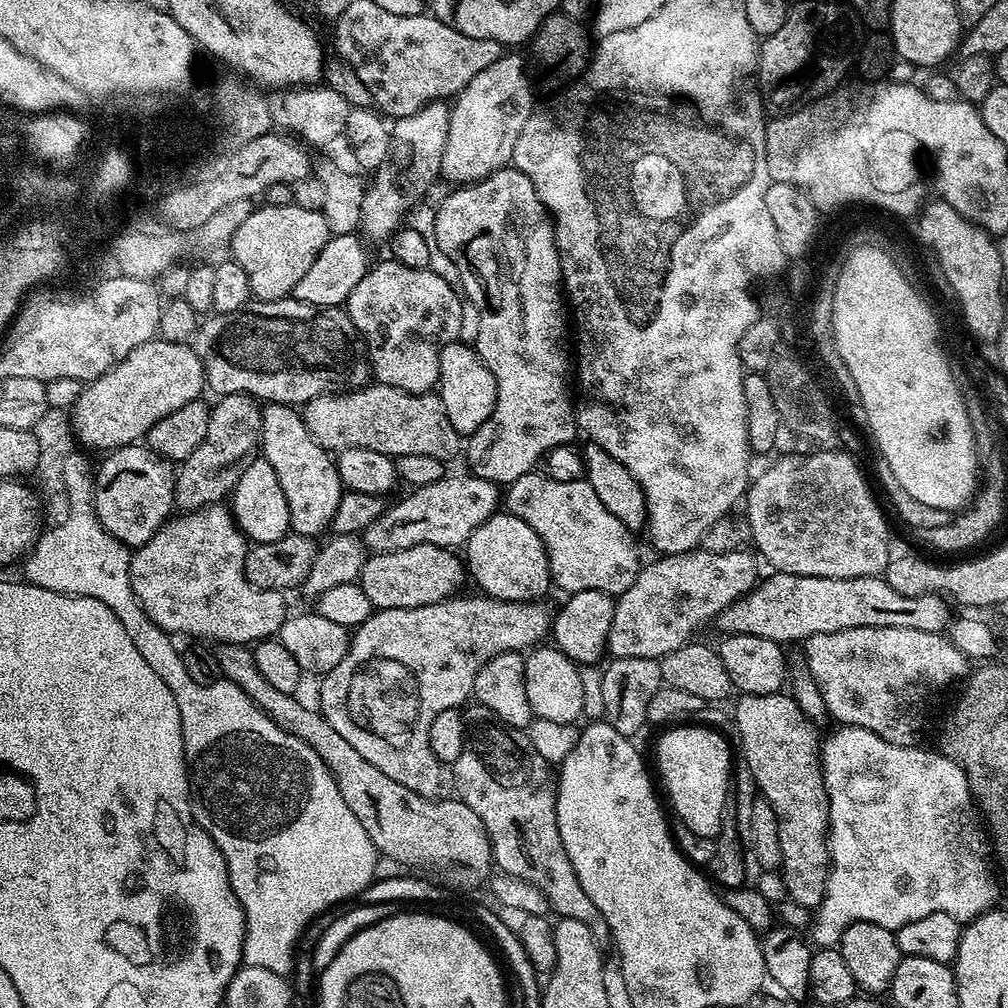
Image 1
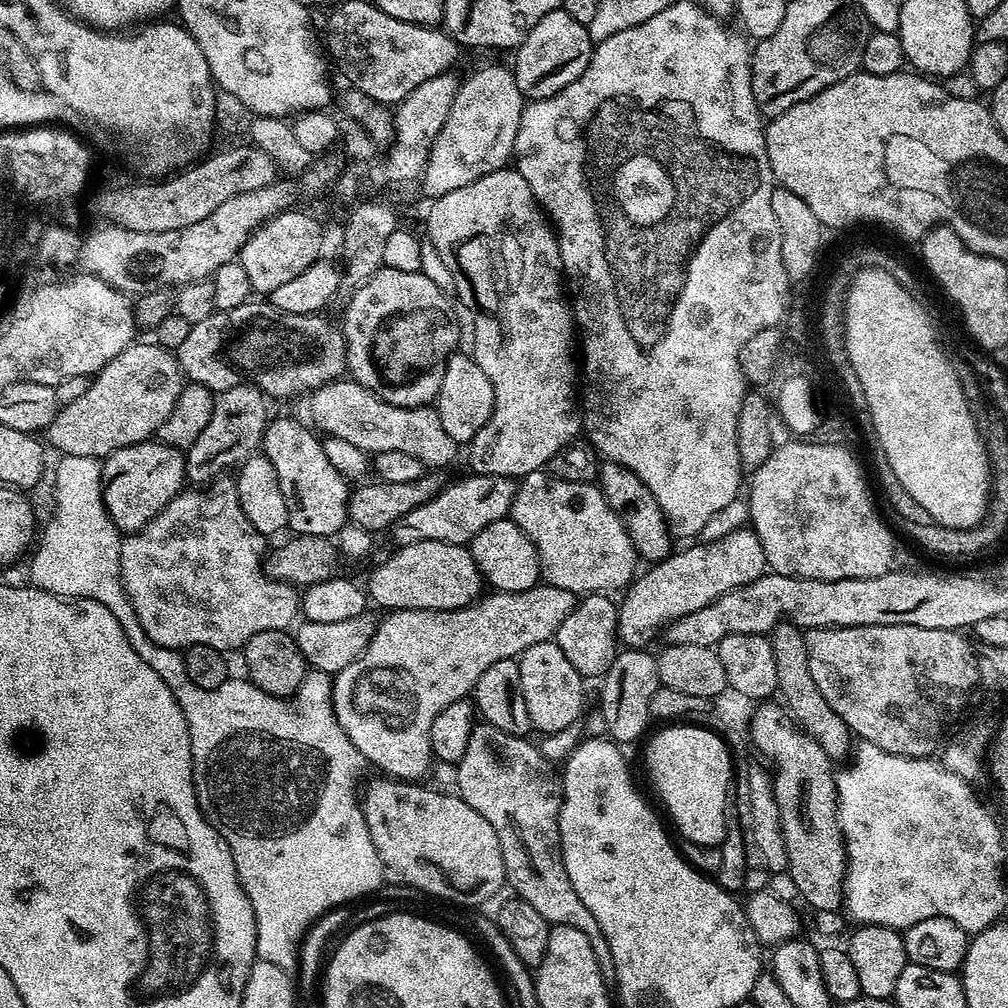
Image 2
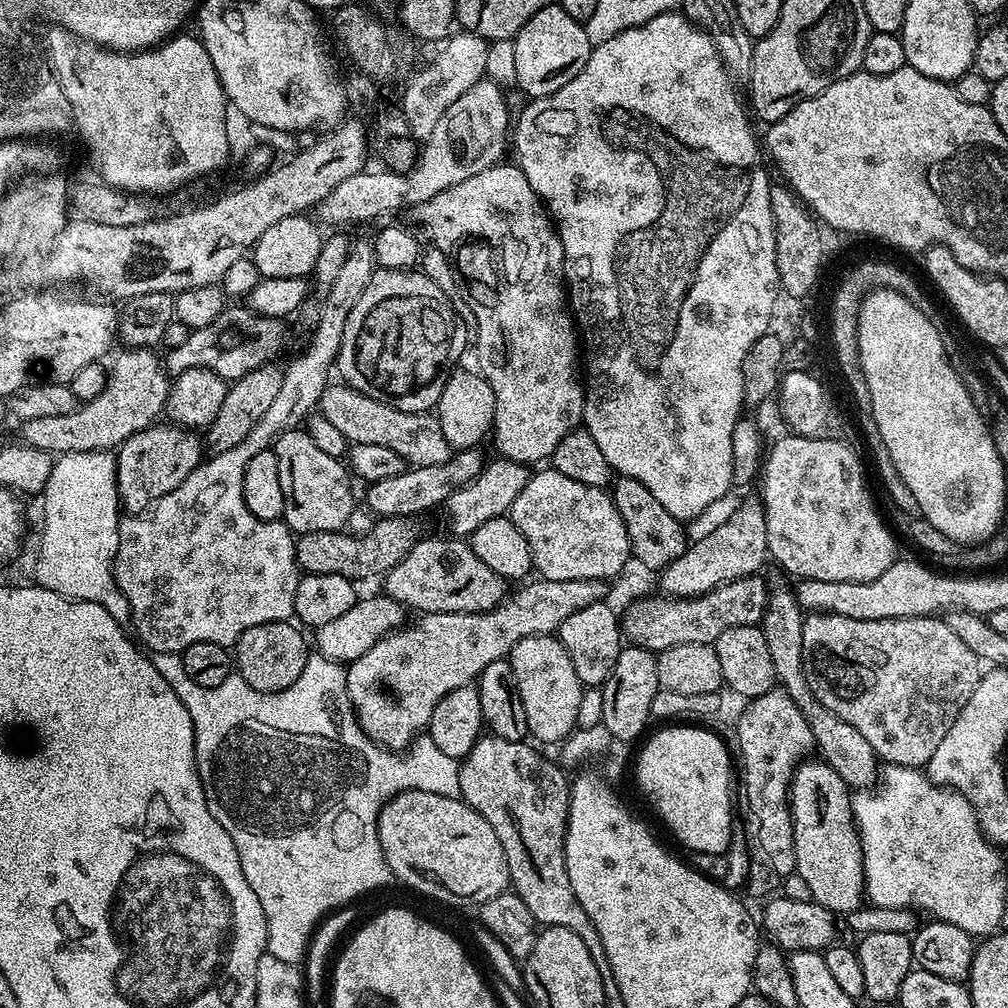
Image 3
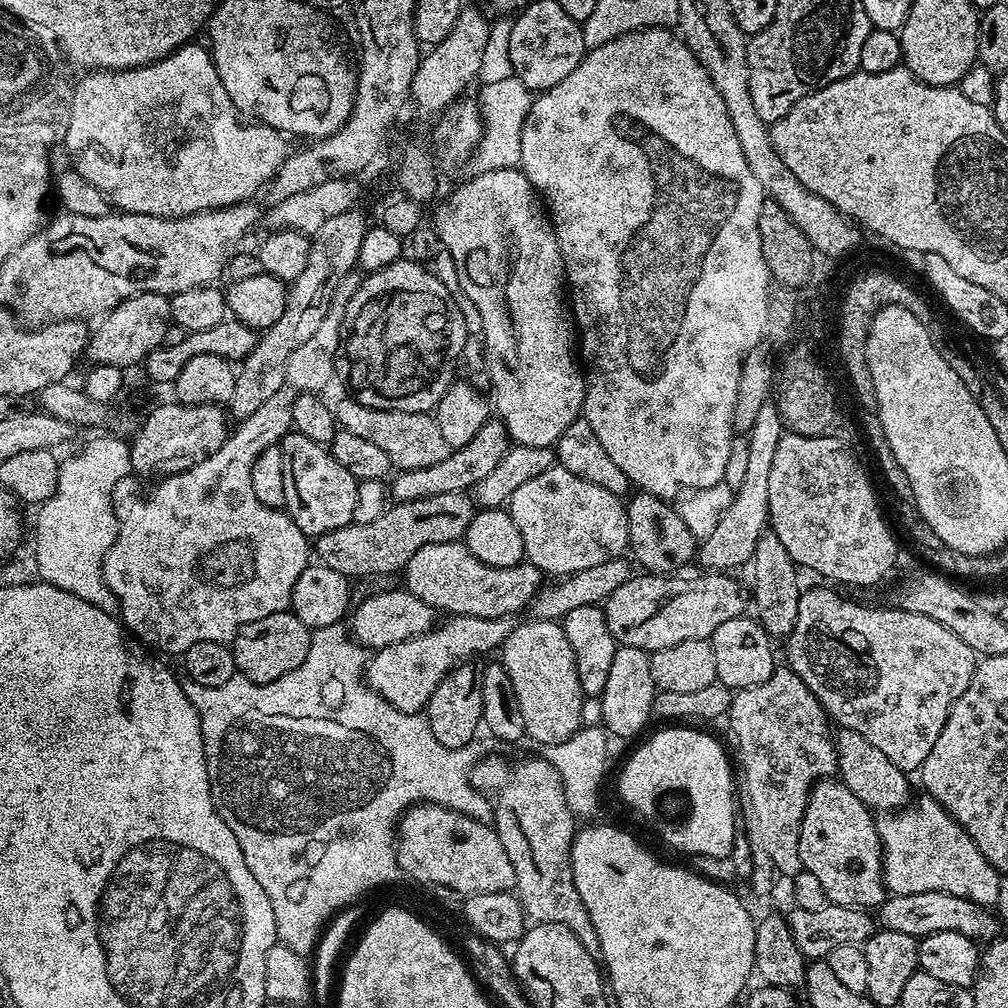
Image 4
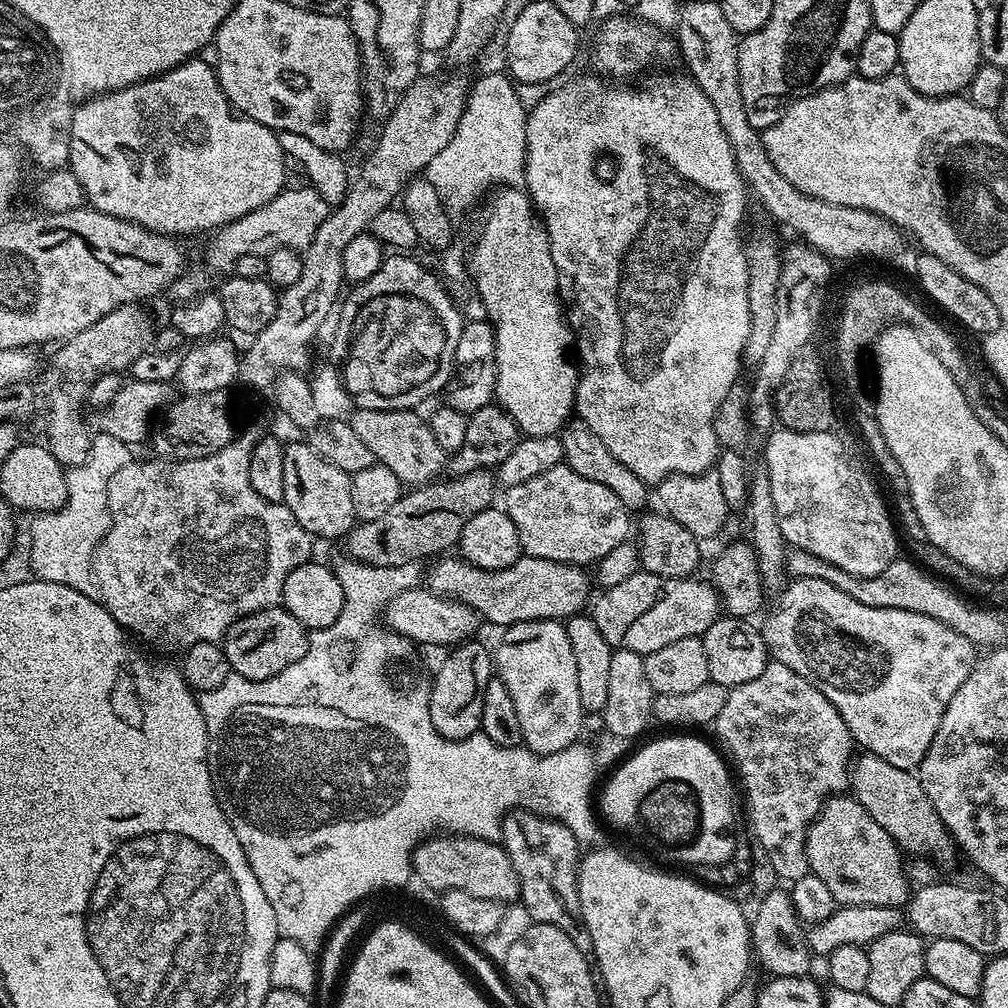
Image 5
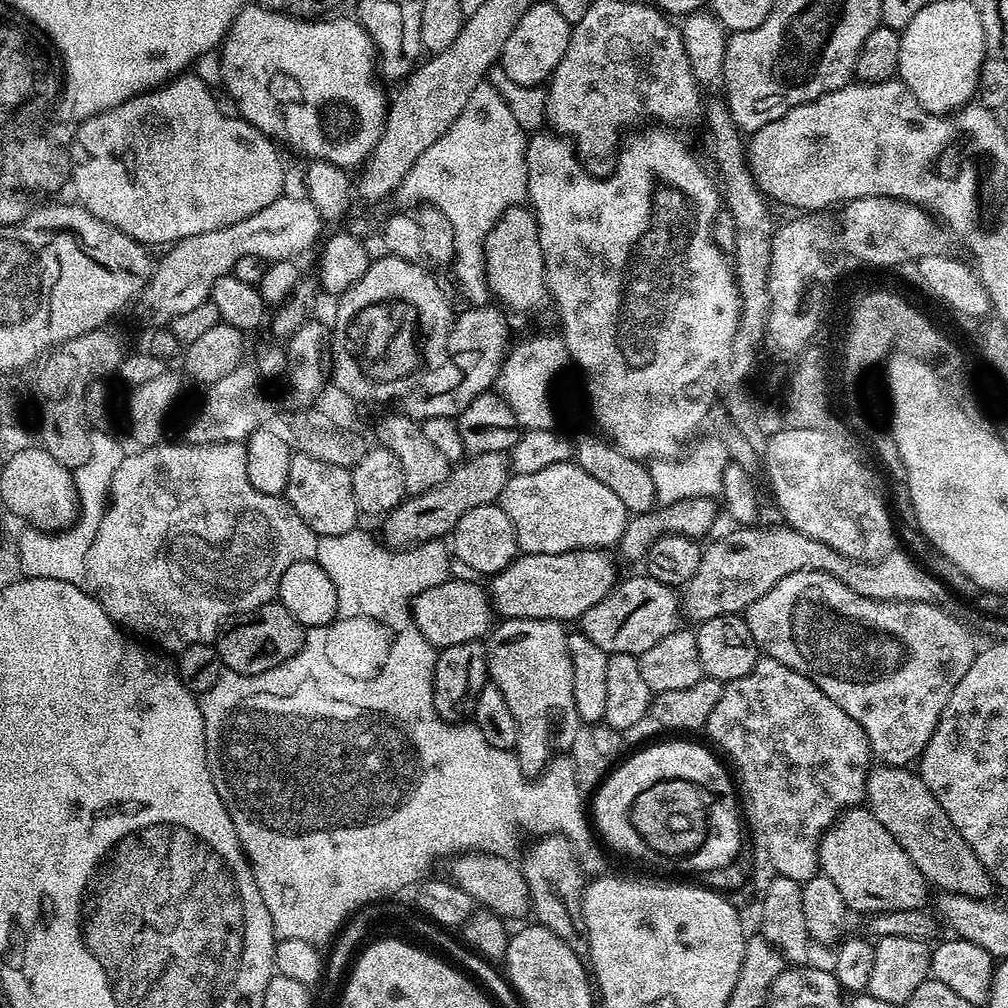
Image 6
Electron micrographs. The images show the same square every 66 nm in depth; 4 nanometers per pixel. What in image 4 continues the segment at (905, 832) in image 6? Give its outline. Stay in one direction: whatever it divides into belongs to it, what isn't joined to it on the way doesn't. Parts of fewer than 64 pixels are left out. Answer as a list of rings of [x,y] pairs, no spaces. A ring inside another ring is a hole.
[[[840,728],[834,736],[836,742],[836,766],[838,769],[838,779],[845,784],[870,810],[875,810],[880,814],[891,814],[907,805],[913,799],[912,784],[909,773],[903,772],[882,750],[877,750],[875,746],[870,746],[862,734],[858,734],[849,728]]]

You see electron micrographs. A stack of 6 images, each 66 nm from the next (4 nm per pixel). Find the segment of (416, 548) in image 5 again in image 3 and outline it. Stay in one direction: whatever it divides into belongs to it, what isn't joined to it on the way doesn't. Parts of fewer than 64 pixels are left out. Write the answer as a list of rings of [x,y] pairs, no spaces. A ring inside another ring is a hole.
[[[385,516],[377,519],[373,528],[364,535],[353,535],[347,531],[305,532],[296,542],[296,563],[305,573],[342,574],[342,578],[361,582],[367,576],[383,578],[398,562],[406,558],[418,539],[412,529],[413,521],[402,516]]]

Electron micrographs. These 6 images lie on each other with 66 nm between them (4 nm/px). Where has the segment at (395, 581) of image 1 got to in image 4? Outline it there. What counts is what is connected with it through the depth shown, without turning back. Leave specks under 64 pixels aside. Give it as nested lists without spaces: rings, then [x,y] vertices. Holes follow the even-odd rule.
[[[462,542],[431,544],[422,546],[414,558],[402,569],[403,587],[410,594],[422,598],[426,606],[448,612],[452,616],[473,616],[474,618],[502,618],[517,614],[531,605],[533,598],[541,591],[542,573],[527,562],[514,566],[486,566]]]

